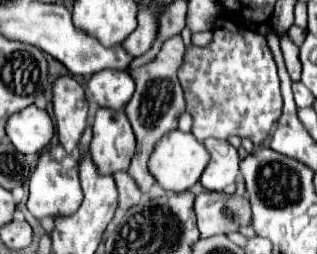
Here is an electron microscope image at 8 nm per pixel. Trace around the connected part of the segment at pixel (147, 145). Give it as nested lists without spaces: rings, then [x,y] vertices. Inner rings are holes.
[[[176,35],[172,39],[168,39],[160,53],[156,55],[154,61],[138,67],[138,69],[132,69],[130,75],[136,83],[136,91],[132,95],[132,99],[128,101],[128,105],[124,107],[130,123],[132,123],[132,129],[134,129],[134,135],[136,135],[136,153],[134,153],[134,159],[128,167],[128,175],[136,181],[138,189],[146,195],[152,185],[156,183],[156,179],[152,177],[152,173],[148,171],[148,159],[156,147],[156,143],[172,129],[178,127],[178,117],[180,113],[184,111],[184,93],[182,93],[182,87],[178,83],[178,77],[176,77],[176,71],[178,67],[182,65],[184,61],[184,43],[182,43],[182,37]]]

